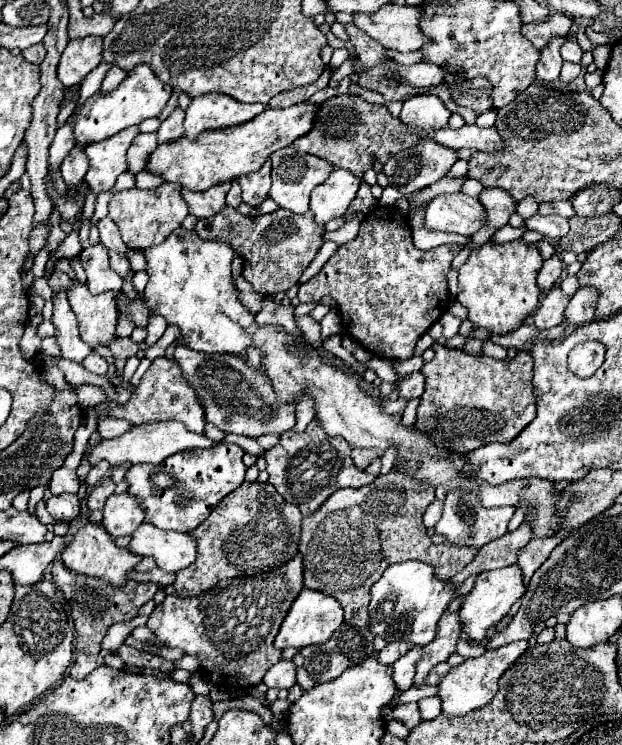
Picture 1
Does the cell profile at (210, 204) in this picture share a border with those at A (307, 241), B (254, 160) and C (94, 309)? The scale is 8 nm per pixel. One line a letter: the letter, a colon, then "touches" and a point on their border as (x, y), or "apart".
A: touches (213, 214)
B: touches (207, 188)
C: apart

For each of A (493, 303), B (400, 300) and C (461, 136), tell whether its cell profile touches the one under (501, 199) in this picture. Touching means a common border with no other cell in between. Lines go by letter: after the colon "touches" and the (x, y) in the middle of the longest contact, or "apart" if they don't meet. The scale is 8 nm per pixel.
A: touches (470, 253)
B: touches (455, 256)
C: apart

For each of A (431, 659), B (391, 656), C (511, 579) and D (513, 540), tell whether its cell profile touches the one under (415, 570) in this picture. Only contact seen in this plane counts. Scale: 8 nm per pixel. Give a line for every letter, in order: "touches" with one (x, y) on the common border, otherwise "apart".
A: touches (436, 629)
B: touches (403, 640)
C: touches (473, 586)
D: touches (461, 582)

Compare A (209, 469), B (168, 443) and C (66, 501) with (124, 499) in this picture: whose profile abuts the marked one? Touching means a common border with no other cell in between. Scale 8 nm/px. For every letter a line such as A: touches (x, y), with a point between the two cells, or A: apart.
A: touches (140, 504)
B: apart
C: apart

